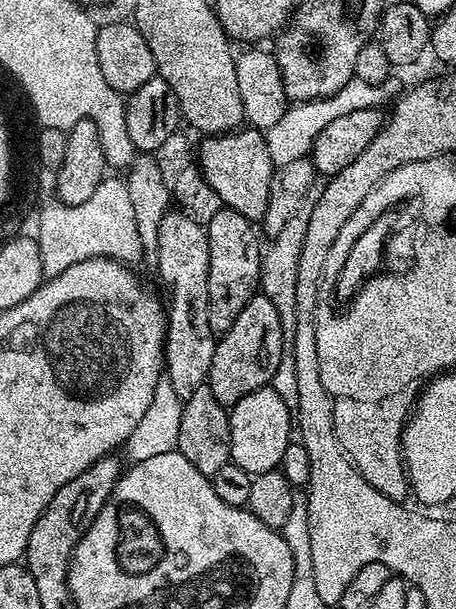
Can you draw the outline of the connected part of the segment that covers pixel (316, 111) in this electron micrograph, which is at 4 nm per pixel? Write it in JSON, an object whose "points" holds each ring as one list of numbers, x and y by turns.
{"points":[[353,76,345,86,338,88,338,92,334,92,330,96,289,105,282,118,273,127,263,131,266,152,270,152,273,167,309,157,318,132,322,132,322,128,326,128,326,124,332,123,338,116,346,116,349,112,358,112,358,108,379,107,380,101,384,98,384,92,386,92,384,86,366,84,366,80,358,80]]}

